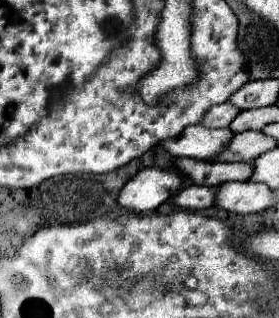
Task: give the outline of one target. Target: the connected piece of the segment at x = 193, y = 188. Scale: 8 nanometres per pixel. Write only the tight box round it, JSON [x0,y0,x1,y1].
[175,185,219,211]

